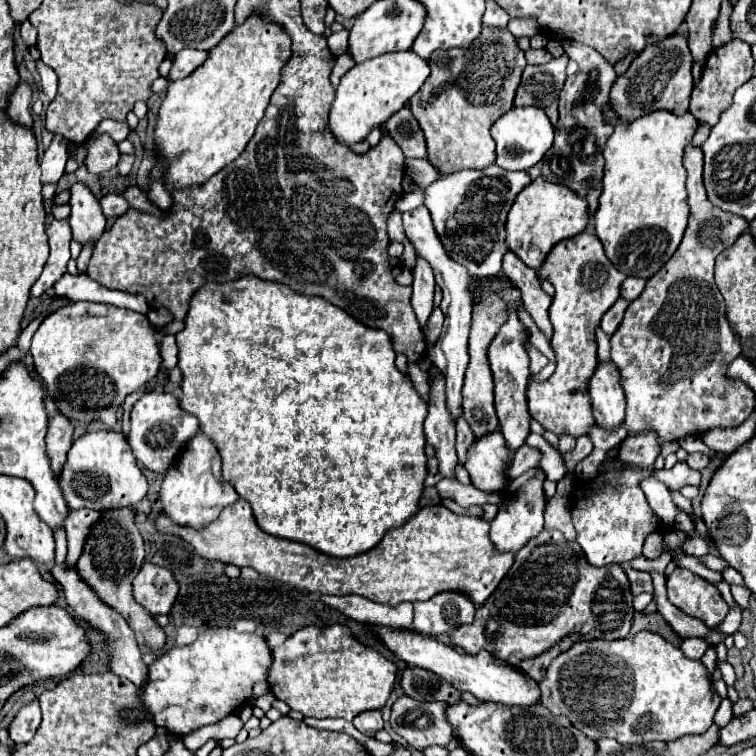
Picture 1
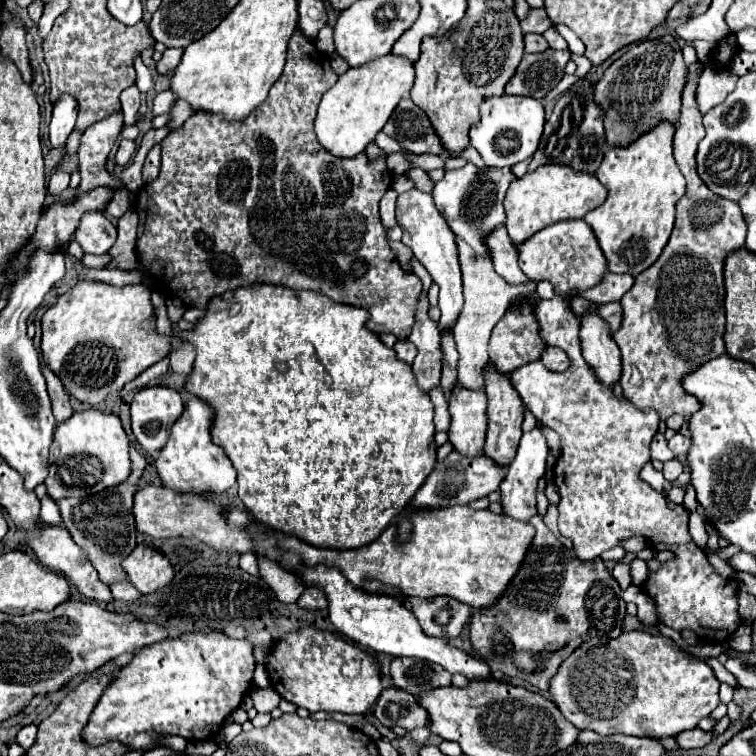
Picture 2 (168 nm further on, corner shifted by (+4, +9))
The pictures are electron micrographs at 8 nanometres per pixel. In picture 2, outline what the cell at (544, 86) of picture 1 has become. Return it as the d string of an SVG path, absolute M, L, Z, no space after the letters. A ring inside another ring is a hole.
M545 50L539 54L525 54L517 72L507 82L507 94L531 96L543 100L563 78L565 64L569 62L569 50Z

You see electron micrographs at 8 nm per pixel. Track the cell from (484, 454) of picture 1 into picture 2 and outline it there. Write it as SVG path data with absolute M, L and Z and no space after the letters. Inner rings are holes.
M455 382L453 396L449 400L451 428L449 442L463 456L481 456L485 430L487 430L487 398L483 390L467 390Z

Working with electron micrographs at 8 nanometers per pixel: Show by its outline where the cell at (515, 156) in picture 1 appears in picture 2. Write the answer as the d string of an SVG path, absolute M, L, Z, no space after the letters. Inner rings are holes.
M491 96L481 104L479 120L473 124L469 132L471 146L483 156L489 166L505 168L513 166L521 160L527 160L535 154L545 124L543 104L529 96Z

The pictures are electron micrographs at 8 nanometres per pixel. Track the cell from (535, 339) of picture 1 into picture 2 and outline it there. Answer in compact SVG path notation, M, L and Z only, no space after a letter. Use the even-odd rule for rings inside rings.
M467 164L459 170L445 172L445 178L435 184L433 200L441 216L447 220L453 234L463 238L475 252L489 258L485 248L485 236L499 224L505 222L503 214L503 198L513 182L511 168L477 168L475 164Z

